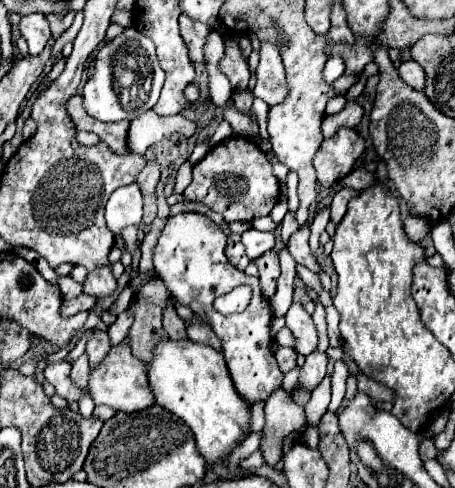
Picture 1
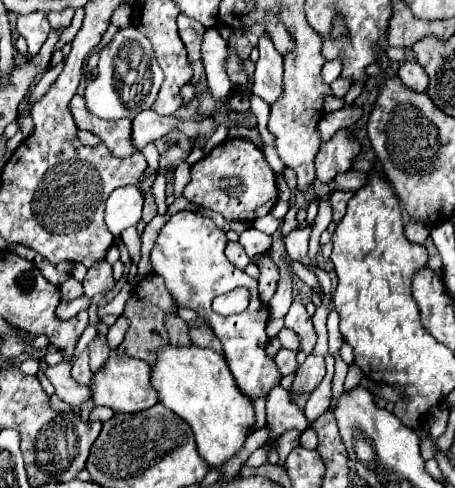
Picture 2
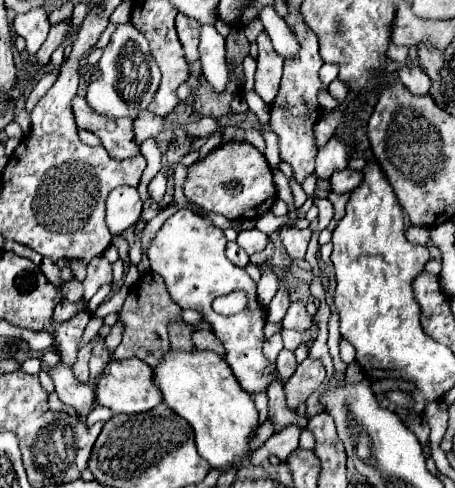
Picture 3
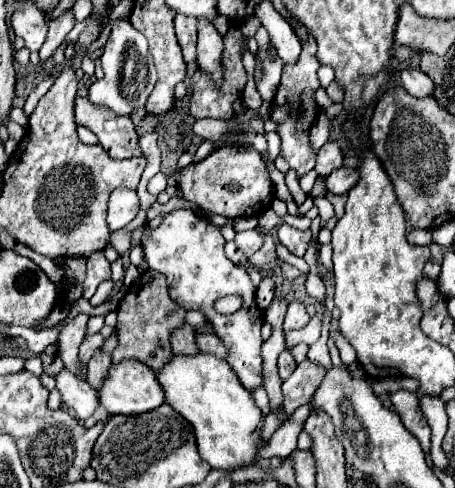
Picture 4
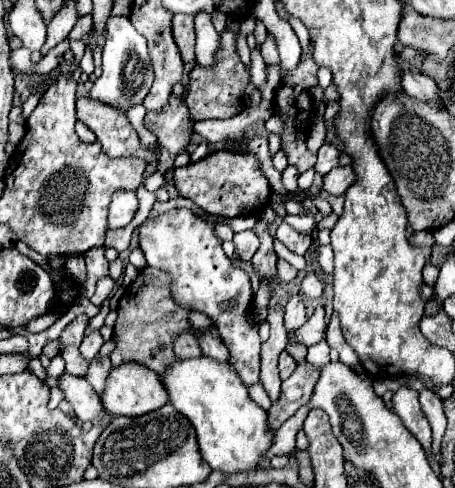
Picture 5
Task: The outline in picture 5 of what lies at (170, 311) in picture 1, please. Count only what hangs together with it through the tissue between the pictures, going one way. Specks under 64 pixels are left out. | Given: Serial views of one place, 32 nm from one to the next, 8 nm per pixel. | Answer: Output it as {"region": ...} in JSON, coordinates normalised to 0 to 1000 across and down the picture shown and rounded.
{"region":[[[418,676],[400,680],[387,697],[382,697],[382,725],[391,734],[431,734],[440,730],[440,709],[435,709],[435,697],[426,693],[426,684]]]}

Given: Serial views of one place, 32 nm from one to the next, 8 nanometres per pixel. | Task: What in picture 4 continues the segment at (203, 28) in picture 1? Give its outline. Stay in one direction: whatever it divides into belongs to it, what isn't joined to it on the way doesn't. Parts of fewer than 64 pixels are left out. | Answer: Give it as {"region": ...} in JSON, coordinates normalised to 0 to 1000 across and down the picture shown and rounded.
{"region":[[[387,29],[382,49],[387,49],[391,86],[404,107],[404,123],[426,127],[431,123],[431,86],[435,86],[435,45],[422,41],[418,33]]]}

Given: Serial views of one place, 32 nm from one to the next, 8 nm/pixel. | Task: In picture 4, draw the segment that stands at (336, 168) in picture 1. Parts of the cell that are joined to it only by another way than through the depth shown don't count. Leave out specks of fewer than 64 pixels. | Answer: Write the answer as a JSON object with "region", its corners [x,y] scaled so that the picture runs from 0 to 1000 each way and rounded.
{"region":[[[716,291],[703,307],[699,307],[699,324],[695,324],[695,352],[703,365],[716,365],[730,348],[752,344],[756,336],[756,311],[738,291]]]}

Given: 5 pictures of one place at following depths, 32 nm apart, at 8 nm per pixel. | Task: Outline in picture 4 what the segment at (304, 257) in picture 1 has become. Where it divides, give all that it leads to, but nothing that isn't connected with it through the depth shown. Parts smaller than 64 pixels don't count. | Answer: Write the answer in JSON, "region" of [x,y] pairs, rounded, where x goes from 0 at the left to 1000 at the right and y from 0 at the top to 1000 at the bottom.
{"region":[[[620,459],[620,463],[611,467],[611,488],[615,488],[615,496],[633,508],[637,520],[646,520],[646,525],[668,525],[673,508],[677,508],[677,500],[681,500],[686,480],[681,480],[681,471],[668,471],[668,475],[664,475],[664,471],[651,471],[651,467],[633,463],[633,459]]]}

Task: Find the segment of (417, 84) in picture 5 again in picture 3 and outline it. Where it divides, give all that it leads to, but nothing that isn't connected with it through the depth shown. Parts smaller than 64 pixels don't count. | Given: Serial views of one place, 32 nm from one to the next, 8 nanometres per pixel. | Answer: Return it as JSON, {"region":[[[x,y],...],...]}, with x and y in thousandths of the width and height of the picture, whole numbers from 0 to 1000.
{"region":[[[910,131],[884,135],[875,143],[875,160],[905,193],[941,193],[945,160],[936,156],[936,148],[923,135],[910,135]]]}

